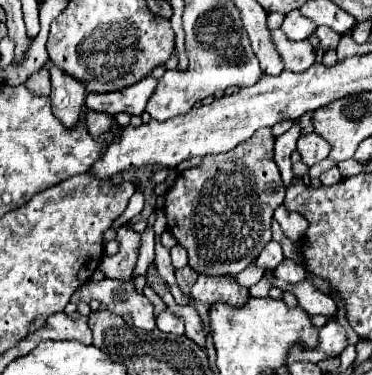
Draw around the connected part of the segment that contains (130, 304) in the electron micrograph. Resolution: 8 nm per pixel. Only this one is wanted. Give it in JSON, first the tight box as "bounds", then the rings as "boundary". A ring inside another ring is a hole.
{"bounds":[71,279,155,331],"boundary":[[[103,279],[103,281],[97,281],[93,285],[85,283],[71,297],[73,303],[77,303],[77,299],[79,301],[85,301],[85,303],[89,303],[91,299],[97,299],[111,313],[117,313],[117,315],[129,313],[129,315],[133,315],[135,327],[141,327],[143,331],[153,331],[155,329],[153,305],[147,301],[145,295],[135,293],[133,281],[121,283],[121,281]]]}

